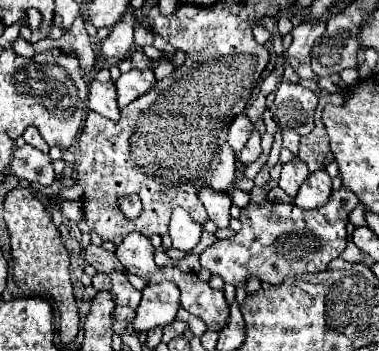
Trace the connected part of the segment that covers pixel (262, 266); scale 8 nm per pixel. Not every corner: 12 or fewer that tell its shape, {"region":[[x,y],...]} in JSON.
{"region":[[249,203],[241,231],[201,253],[225,283],[321,273],[359,205]]}

